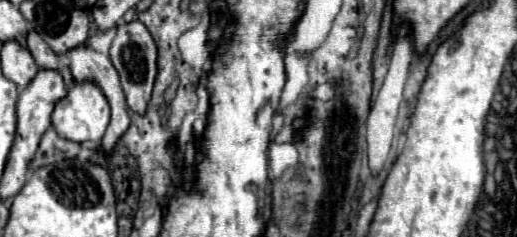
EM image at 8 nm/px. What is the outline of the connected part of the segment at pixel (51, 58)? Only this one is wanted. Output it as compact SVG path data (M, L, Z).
M31 32L29 34L29 40L27 40L27 48L31 52L31 56L35 58L35 64L41 68L41 70L59 70L61 62L59 62L59 56L43 42L43 38L37 34L37 32Z

